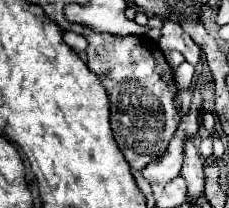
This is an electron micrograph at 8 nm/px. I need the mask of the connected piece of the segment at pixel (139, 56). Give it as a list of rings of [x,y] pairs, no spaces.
[[[69,23],[67,31],[75,31],[89,41],[87,67],[101,79],[111,101],[111,129],[119,149],[133,171],[141,171],[147,163],[161,157],[177,131],[181,117],[175,107],[175,81],[173,69],[165,61],[159,45],[147,35],[119,37],[99,33],[85,25]]]

